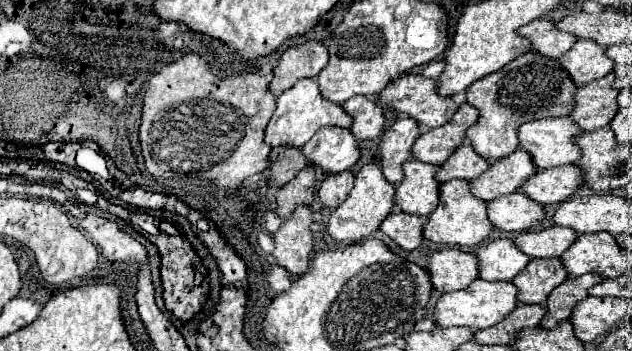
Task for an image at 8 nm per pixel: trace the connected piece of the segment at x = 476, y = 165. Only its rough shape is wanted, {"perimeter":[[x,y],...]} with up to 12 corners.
{"perimeter":[[463,144],[437,172],[439,182],[473,180],[489,168],[471,144]]}

